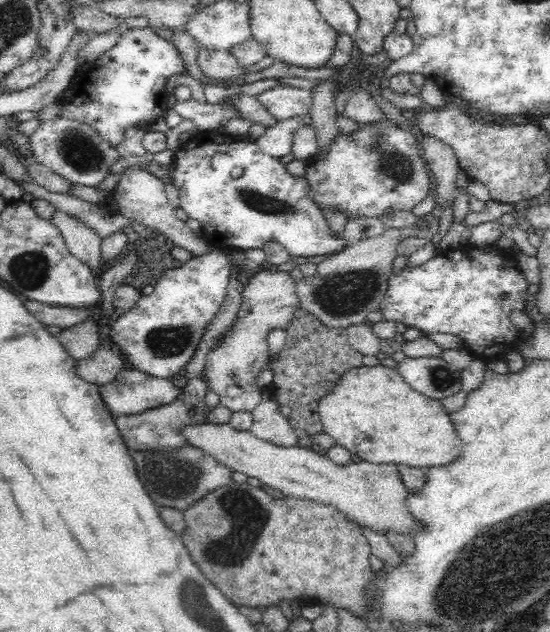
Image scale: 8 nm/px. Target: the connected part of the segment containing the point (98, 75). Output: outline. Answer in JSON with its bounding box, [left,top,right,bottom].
[53,27,183,150]

